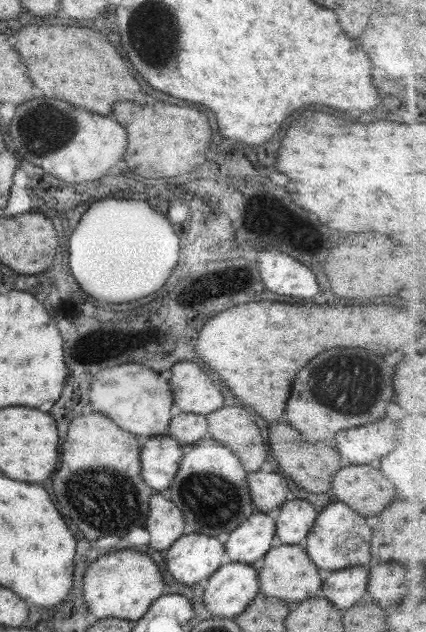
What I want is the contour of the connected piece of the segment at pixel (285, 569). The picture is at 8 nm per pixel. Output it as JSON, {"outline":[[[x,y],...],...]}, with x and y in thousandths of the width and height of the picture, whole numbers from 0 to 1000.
{"outline":[[[709,861],[700,862],[655,862],[636,864],[631,872],[617,880],[617,894],[606,902],[606,927],[608,935],[631,945],[650,945],[650,948],[664,948],[669,954],[676,954],[681,959],[688,959],[711,948],[732,946],[735,941],[749,941],[744,938],[754,932],[754,916],[749,916],[749,907],[756,905],[739,897],[739,892],[721,881],[716,870]]]}

